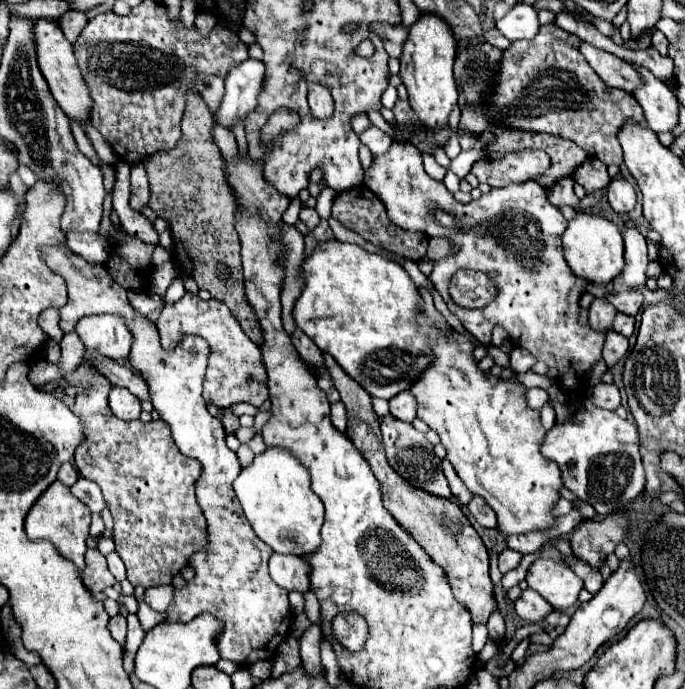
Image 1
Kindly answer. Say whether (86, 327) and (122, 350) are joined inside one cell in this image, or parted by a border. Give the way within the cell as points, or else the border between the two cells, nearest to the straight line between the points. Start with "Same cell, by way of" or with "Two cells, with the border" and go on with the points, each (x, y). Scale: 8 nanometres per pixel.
Same cell, by way of (121, 350)

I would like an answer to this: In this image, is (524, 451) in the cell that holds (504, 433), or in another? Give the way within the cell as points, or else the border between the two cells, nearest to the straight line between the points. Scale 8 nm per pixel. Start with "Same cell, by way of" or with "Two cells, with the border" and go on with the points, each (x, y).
Same cell, by way of (516, 441)

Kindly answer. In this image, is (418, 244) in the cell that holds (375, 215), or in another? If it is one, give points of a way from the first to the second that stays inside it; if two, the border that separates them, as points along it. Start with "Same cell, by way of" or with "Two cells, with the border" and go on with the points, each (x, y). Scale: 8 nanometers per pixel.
Same cell, by way of (381, 234), (397, 239), (404, 235)

